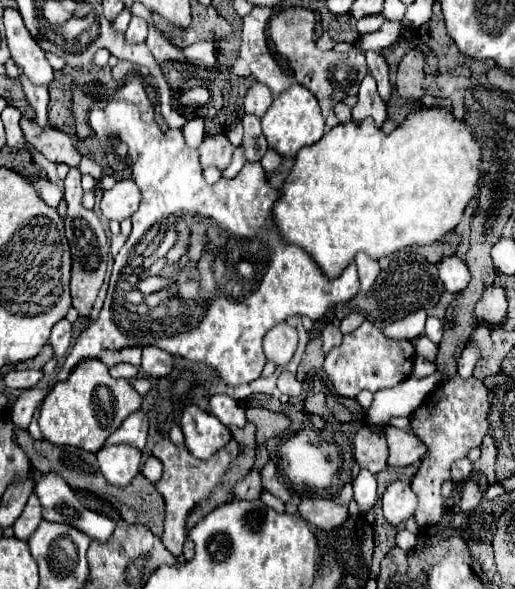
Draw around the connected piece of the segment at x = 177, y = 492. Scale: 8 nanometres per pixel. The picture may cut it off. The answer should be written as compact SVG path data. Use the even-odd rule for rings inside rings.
M163 438L155 444L153 456L157 460L161 460L161 464L163 464L163 476L155 484L157 492L165 500L165 532L163 532L161 542L167 546L167 550L173 552L175 558L181 556L181 548L183 548L183 542L187 538L187 534L185 534L187 514L195 508L197 502L205 500L211 494L211 490L219 484L219 480L223 478L229 462L237 456L237 452L239 452L239 446L237 446L235 440L225 444L219 452L215 452L215 456L211 456L211 460L199 460L199 458L191 456L185 446L173 444L169 438Z

